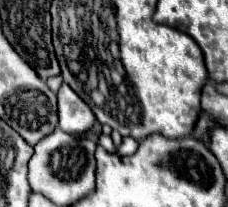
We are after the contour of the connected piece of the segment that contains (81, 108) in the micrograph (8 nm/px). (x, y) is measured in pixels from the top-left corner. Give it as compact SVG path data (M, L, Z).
M66 84L58 90L58 116L58 128L66 134L84 134L96 122L90 106Z

